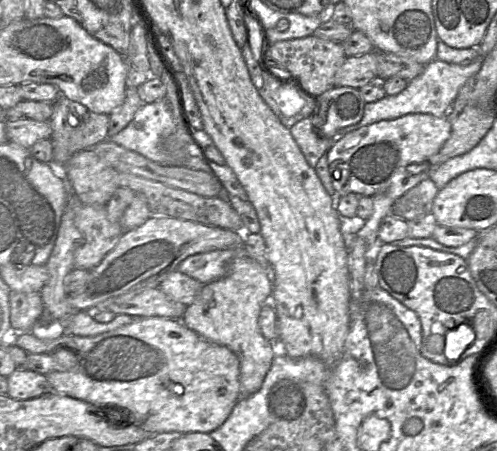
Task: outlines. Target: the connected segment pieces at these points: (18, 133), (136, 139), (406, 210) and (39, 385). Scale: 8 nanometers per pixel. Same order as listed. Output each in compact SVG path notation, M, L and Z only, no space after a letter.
M19 119L6 121L7 142L30 148L36 142L50 139L52 128L49 121L36 121L32 119Z
M163 99L143 103L131 122L118 134L108 137L108 140L161 164L168 159L163 139L173 131L172 111Z
M430 178L421 181L395 200L390 215L411 221L429 214L439 190Z
M15 370L7 380L7 395L14 400L38 398L52 391L47 377L31 370Z

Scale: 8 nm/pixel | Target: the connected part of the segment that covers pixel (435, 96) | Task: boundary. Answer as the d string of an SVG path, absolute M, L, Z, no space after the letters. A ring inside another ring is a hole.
M481 58L469 64L452 64L434 59L427 65L423 72L408 81L406 88L397 95L385 95L382 99L365 103L363 117L357 124L347 126L336 133L336 140L347 133L355 131L361 127L383 121L392 120L407 114L424 113L432 114L437 117L446 116L456 99L461 87L481 68Z

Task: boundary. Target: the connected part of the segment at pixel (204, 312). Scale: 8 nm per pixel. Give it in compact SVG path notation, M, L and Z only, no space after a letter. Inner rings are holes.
M244 254L235 258L227 274L203 285L195 301L186 307L182 324L204 339L225 346L236 354L240 362L239 400L256 393L277 354L275 342L266 340L259 328L259 314L271 299L272 285L266 266L249 259Z

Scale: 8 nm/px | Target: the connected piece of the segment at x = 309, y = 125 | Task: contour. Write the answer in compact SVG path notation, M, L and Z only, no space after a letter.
M312 116L297 122L289 130L312 168L316 167L322 155L329 150L334 142L322 137L317 132Z

